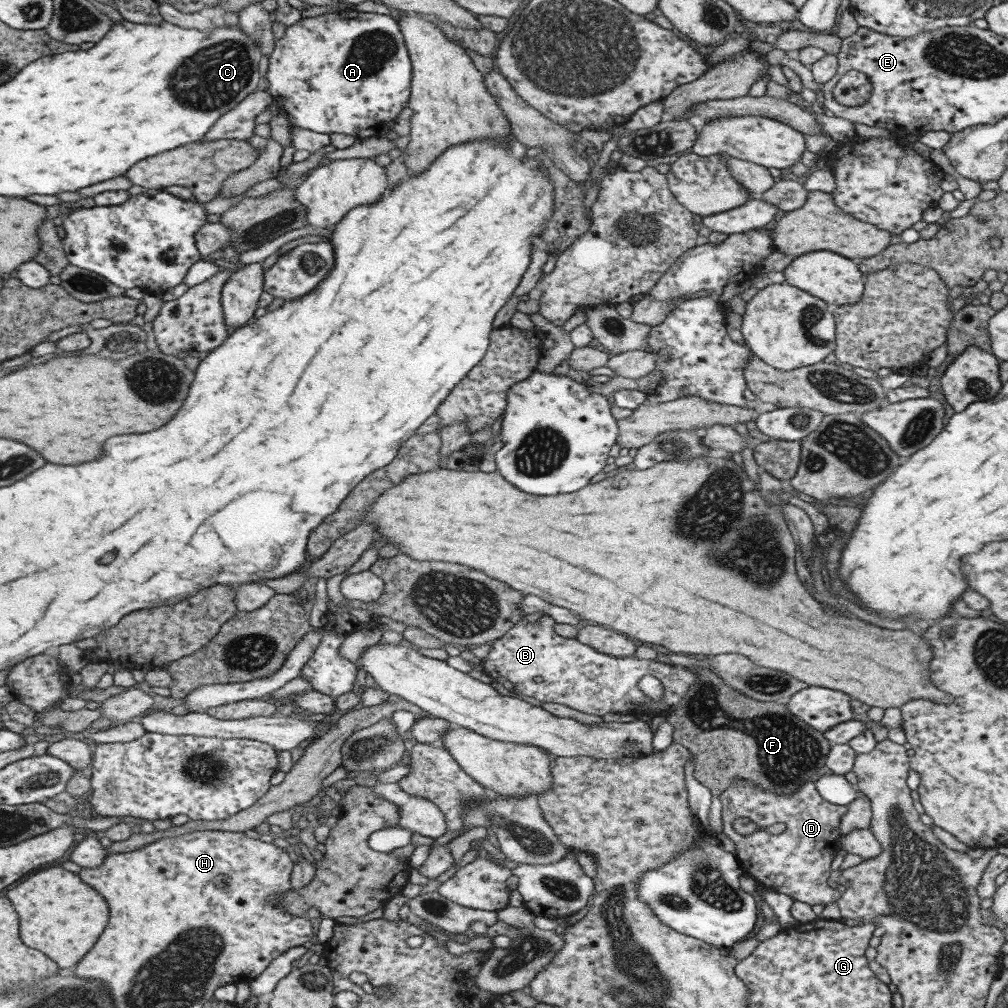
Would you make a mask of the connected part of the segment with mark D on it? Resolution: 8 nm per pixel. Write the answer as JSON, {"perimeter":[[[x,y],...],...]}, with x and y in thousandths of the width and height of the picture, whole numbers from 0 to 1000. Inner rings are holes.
{"perimeter":[[[729,773],[711,791],[715,795],[716,826],[727,835],[727,846],[736,867],[746,871],[754,880],[780,887],[804,900],[807,897],[818,899],[831,893],[833,886],[824,874],[832,850],[831,832],[834,829],[831,819],[839,800],[816,794],[806,775],[798,776],[782,789],[773,789]],[[731,812],[742,812],[753,822],[743,828],[733,828],[725,820]],[[771,816],[779,817],[775,826],[769,828],[757,824],[760,819]]]}

